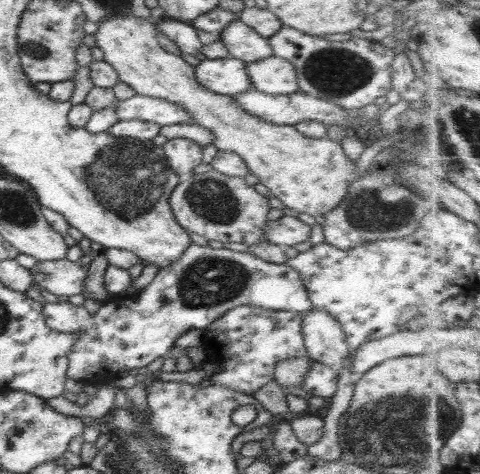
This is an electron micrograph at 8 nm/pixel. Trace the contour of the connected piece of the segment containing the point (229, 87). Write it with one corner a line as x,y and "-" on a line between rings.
206,58
194,67
202,86
222,95
238,95
252,86
246,72
246,62
236,58

